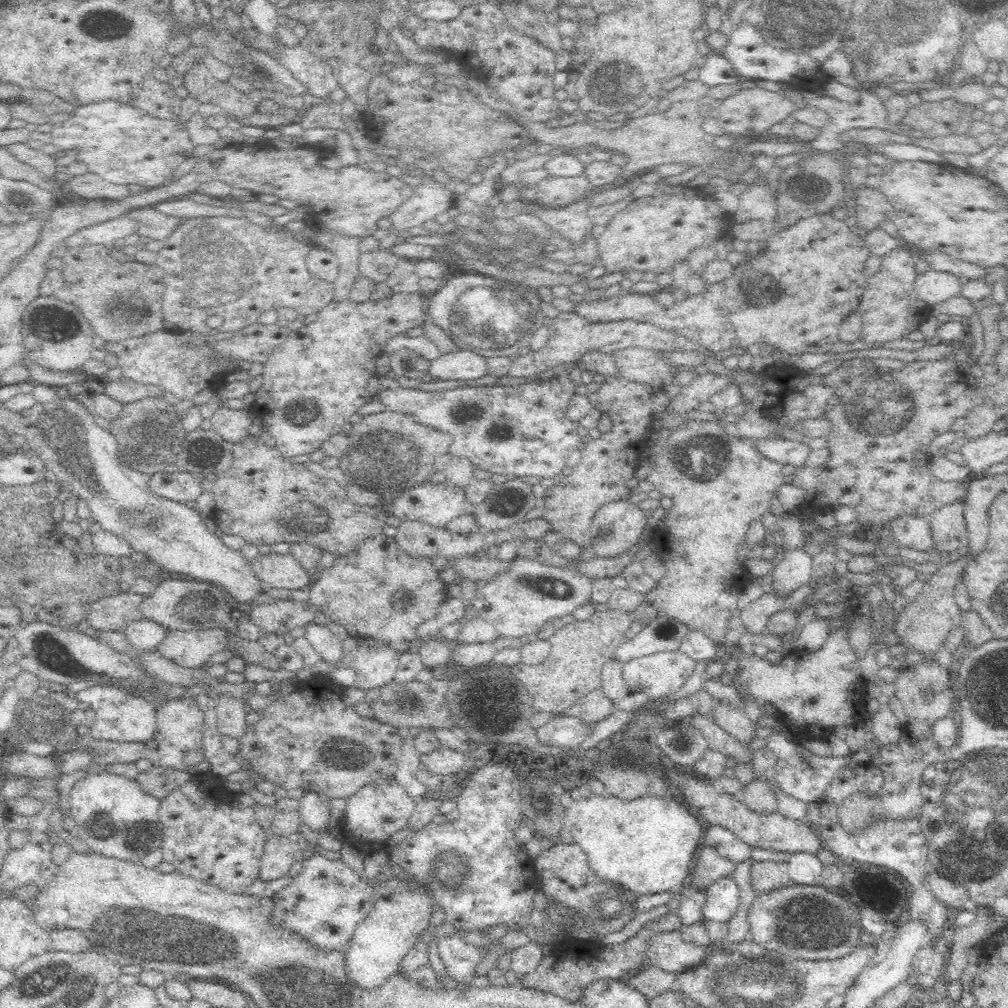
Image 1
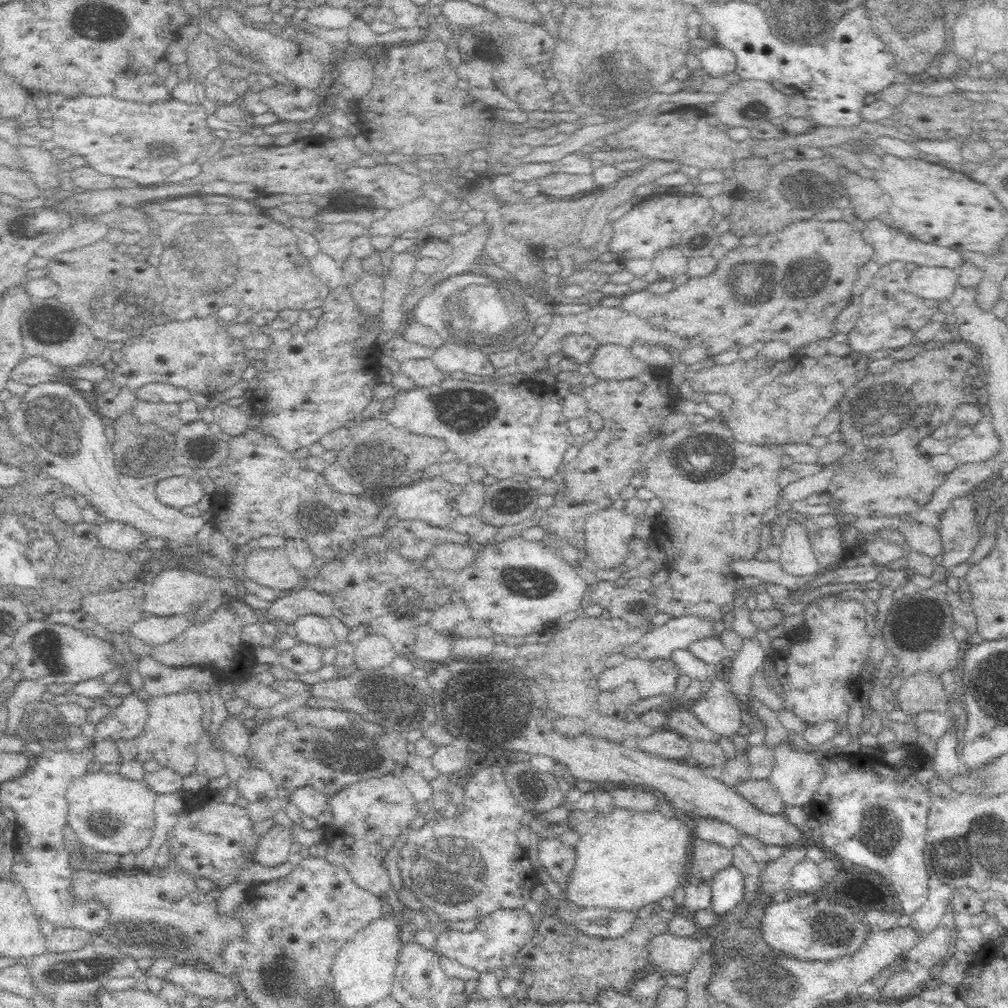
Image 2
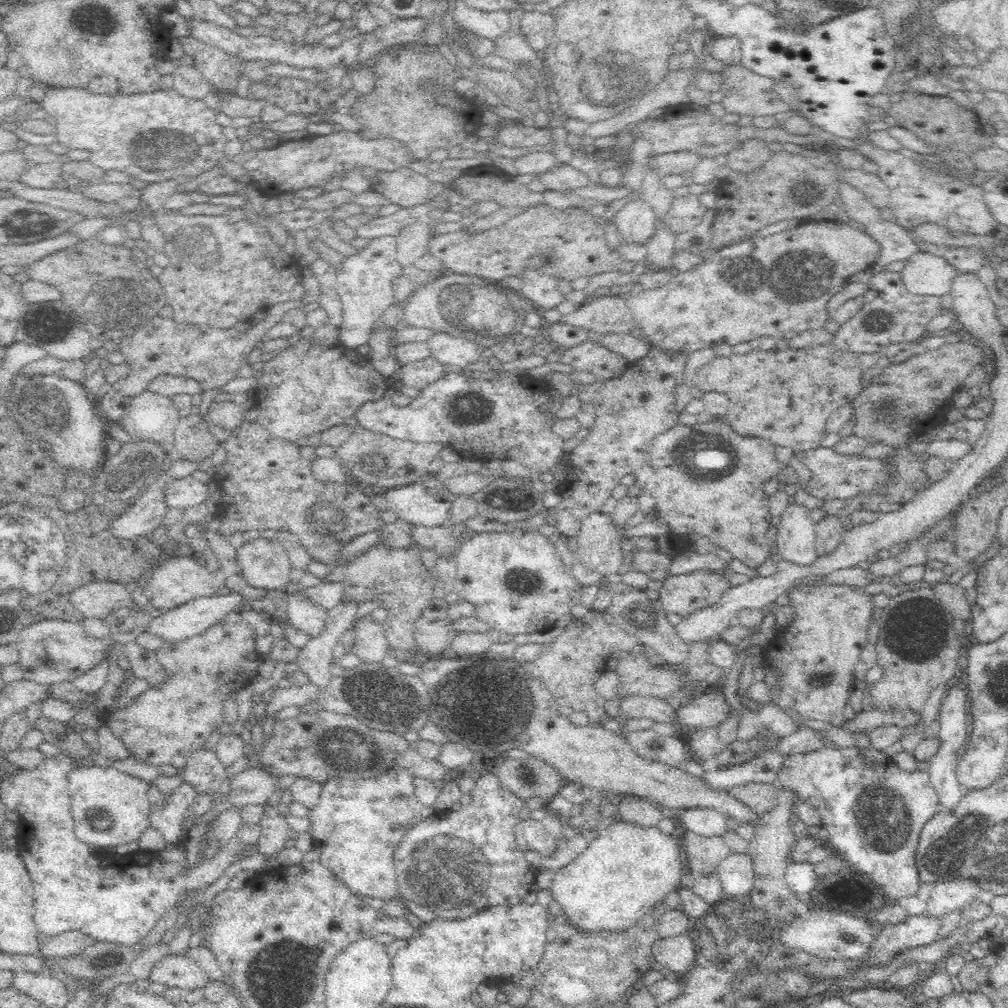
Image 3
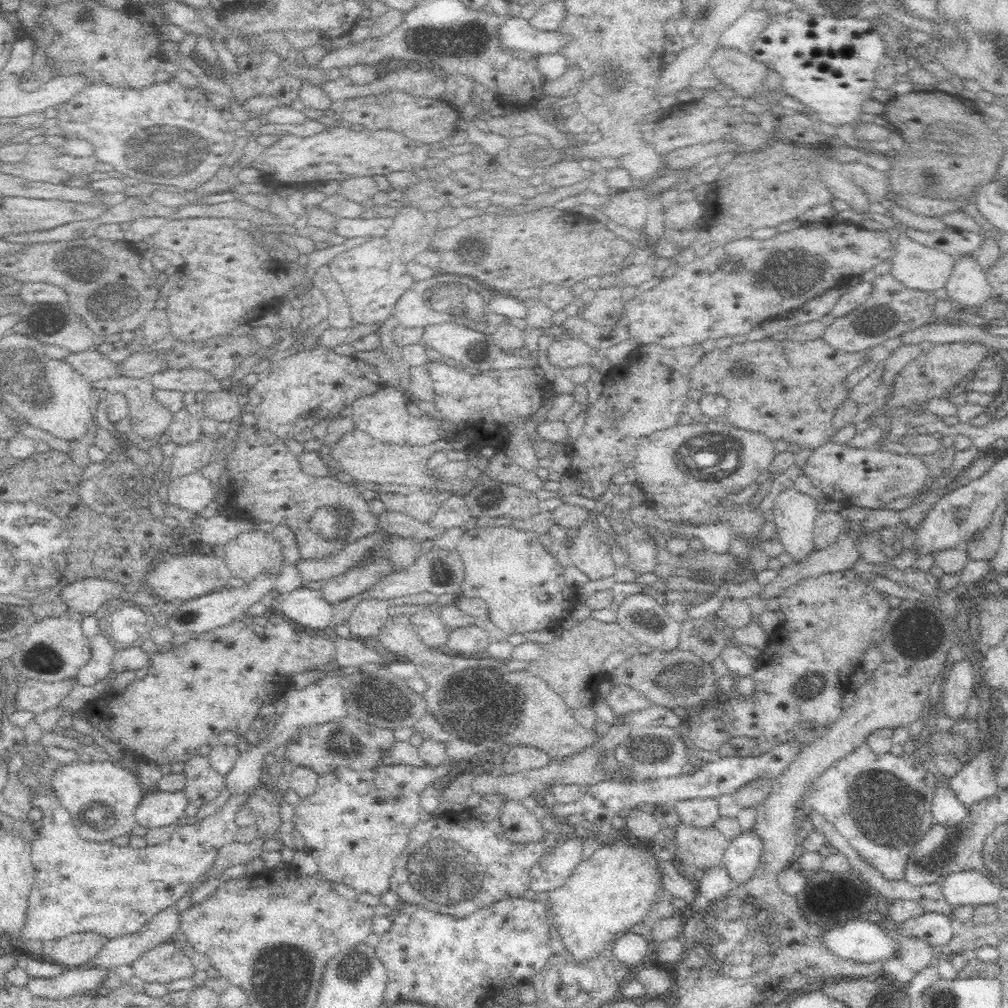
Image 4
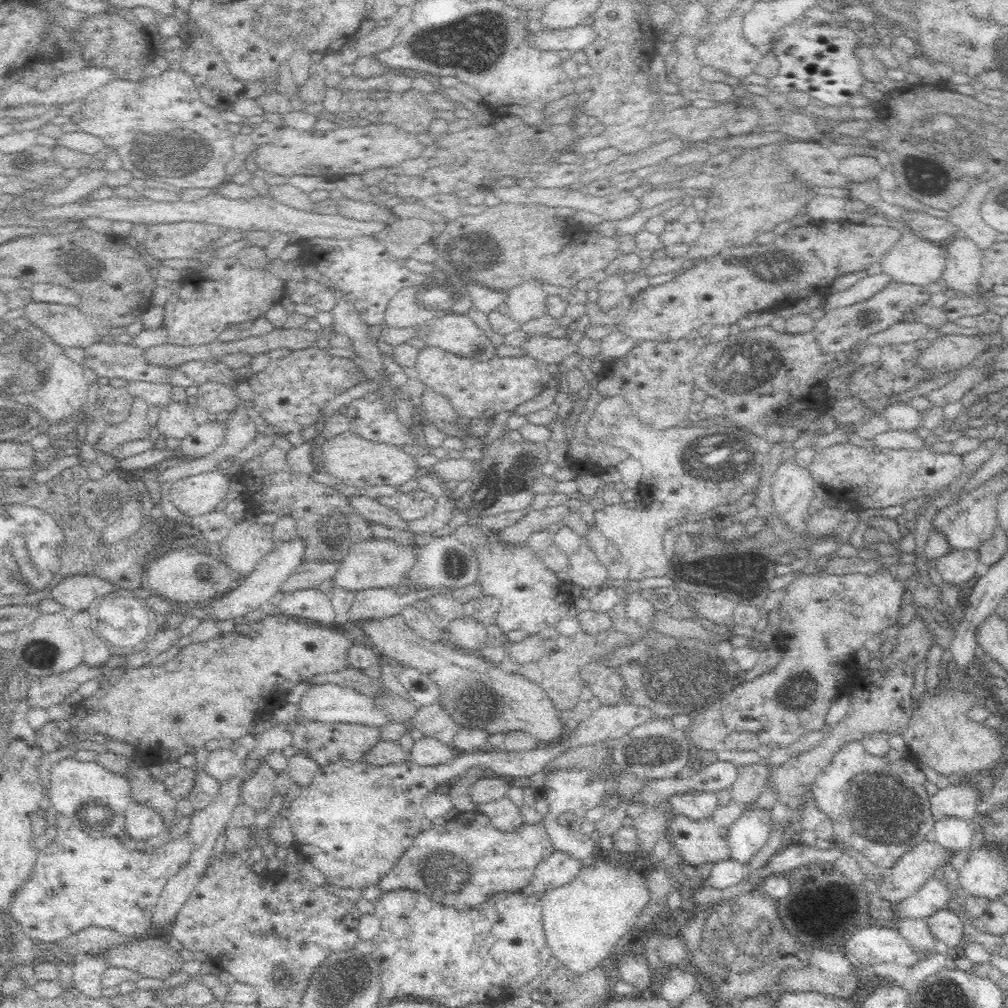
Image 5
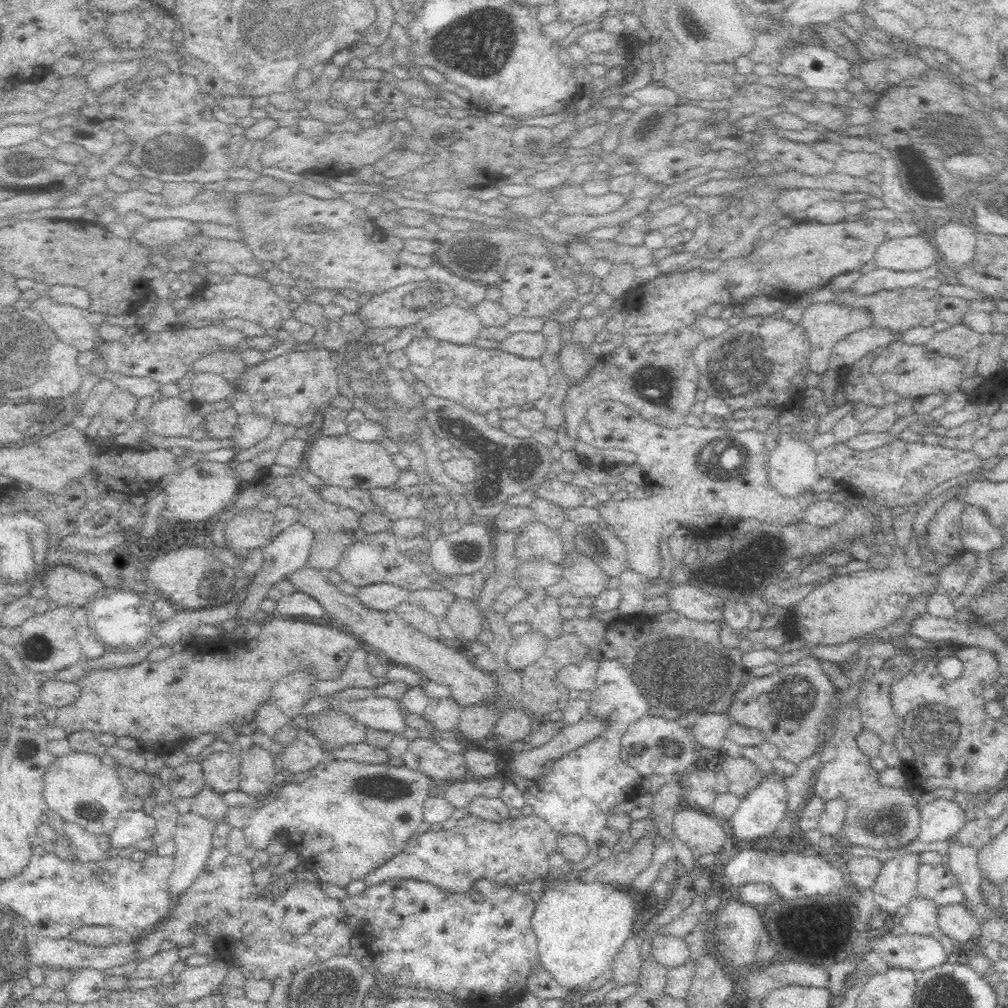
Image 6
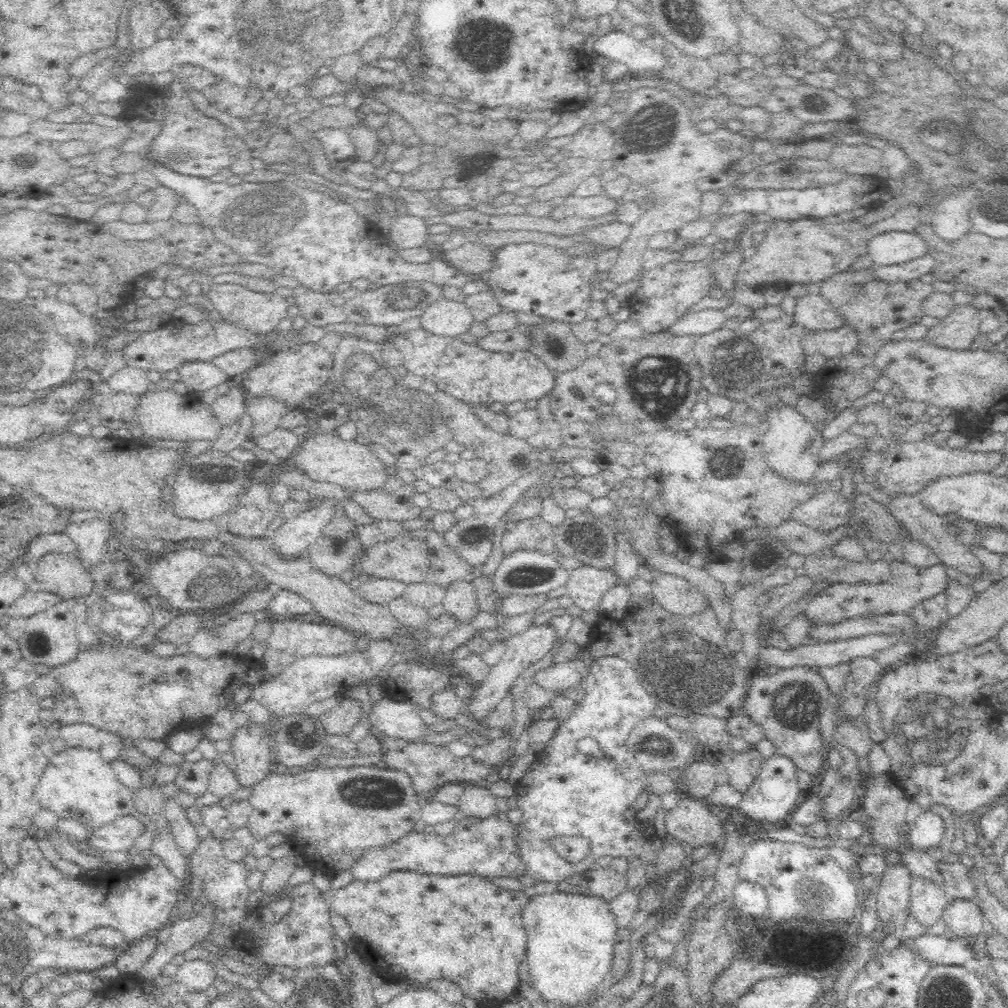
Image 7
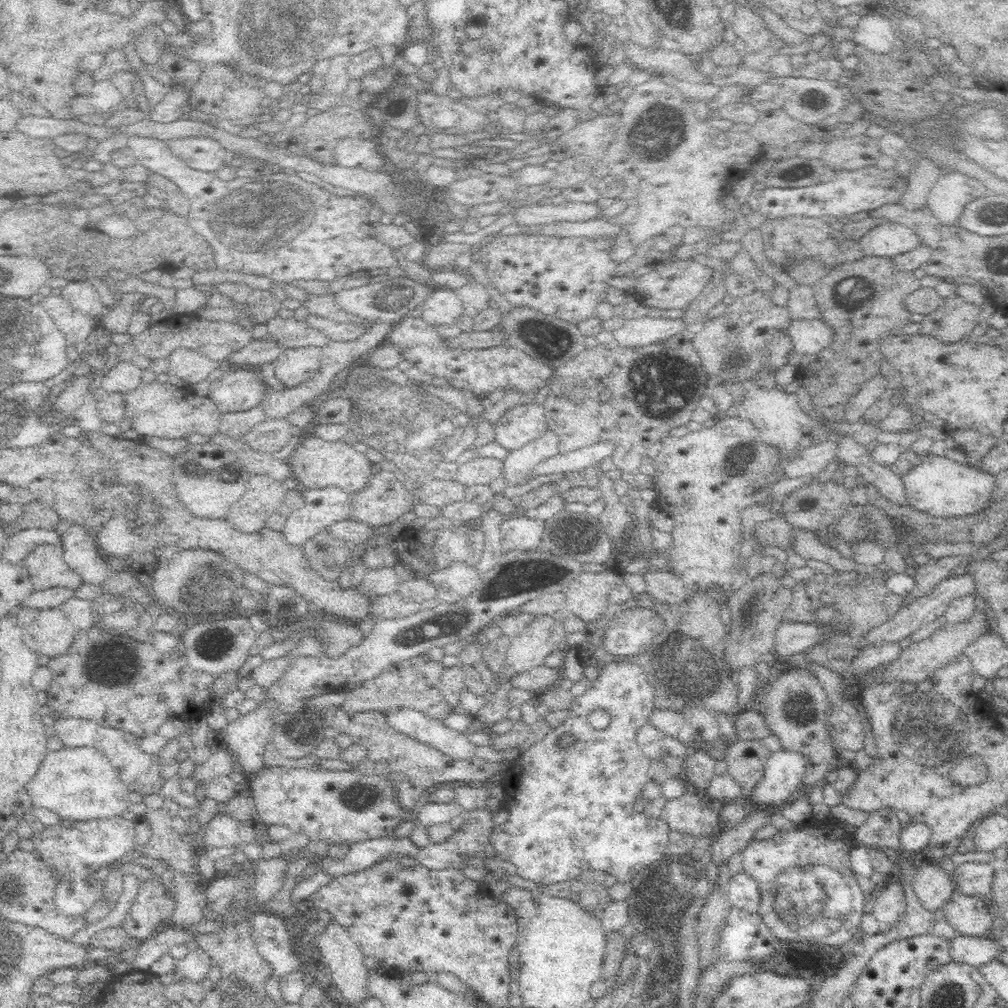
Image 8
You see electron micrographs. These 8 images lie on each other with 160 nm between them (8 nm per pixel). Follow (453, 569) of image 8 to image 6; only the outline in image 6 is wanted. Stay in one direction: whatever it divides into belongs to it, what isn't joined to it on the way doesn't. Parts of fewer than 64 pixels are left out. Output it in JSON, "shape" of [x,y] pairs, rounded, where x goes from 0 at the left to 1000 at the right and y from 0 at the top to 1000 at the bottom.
{"shape":[[[452,592],[446,601],[439,621],[452,629],[453,637],[467,637],[462,635],[474,629],[476,607],[472,600],[467,594]]]}

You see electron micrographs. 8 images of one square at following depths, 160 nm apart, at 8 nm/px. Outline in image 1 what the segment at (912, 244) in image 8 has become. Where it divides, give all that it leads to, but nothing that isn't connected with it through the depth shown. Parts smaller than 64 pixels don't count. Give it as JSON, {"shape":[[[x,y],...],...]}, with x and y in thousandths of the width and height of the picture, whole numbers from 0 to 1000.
{"shape":[[[923,268],[908,276],[907,289],[913,300],[917,300],[917,303],[927,304],[940,296],[952,293],[954,283],[948,274],[944,274],[940,270]]]}

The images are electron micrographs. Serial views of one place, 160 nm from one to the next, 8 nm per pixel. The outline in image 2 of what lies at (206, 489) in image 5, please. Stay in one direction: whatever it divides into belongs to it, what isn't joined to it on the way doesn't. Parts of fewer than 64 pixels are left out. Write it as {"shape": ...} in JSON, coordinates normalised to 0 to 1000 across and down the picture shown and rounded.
{"shape":[[[187,472],[155,474],[154,490],[161,501],[184,504],[195,500],[203,492],[201,481]]]}

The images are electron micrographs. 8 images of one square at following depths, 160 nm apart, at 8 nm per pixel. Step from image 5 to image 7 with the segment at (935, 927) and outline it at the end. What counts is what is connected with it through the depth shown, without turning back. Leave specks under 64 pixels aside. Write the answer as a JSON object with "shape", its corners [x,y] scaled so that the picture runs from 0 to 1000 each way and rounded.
{"shape":[[[942,892],[934,911],[938,921],[953,933],[965,933],[974,923],[976,912],[968,895],[958,892]]]}

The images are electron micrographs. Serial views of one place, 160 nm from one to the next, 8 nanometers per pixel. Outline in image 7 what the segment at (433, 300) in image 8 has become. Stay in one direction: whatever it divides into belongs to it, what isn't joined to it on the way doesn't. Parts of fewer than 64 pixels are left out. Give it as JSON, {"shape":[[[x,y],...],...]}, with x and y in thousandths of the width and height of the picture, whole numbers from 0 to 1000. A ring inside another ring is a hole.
{"shape":[[[435,298],[433,302],[429,302],[425,308],[421,308],[419,312],[419,323],[425,325],[431,331],[438,331],[438,333],[454,333],[458,329],[465,327],[468,321],[469,313],[464,305],[460,302],[452,302],[448,300],[438,300]],[[460,304],[460,306],[458,306]],[[446,315],[454,315],[456,317],[446,317]]]}

